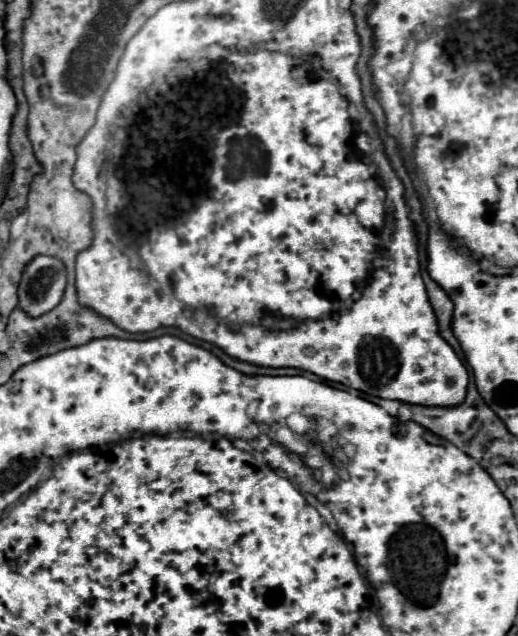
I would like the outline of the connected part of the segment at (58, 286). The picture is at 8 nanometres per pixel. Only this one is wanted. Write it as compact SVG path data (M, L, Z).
M51 255L35 257L19 283L19 307L31 317L49 313L59 305L67 283L65 263Z

